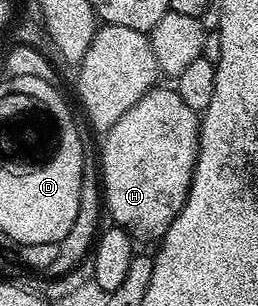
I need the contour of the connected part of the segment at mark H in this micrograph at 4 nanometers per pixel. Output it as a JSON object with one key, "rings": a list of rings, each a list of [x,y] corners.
{"rings":[[[157,85],[147,91],[109,129],[102,139],[99,166],[102,168],[102,203],[112,214],[111,222],[132,236],[133,240],[159,241],[178,217],[192,184],[196,158],[200,152],[201,116],[171,86]]]}

